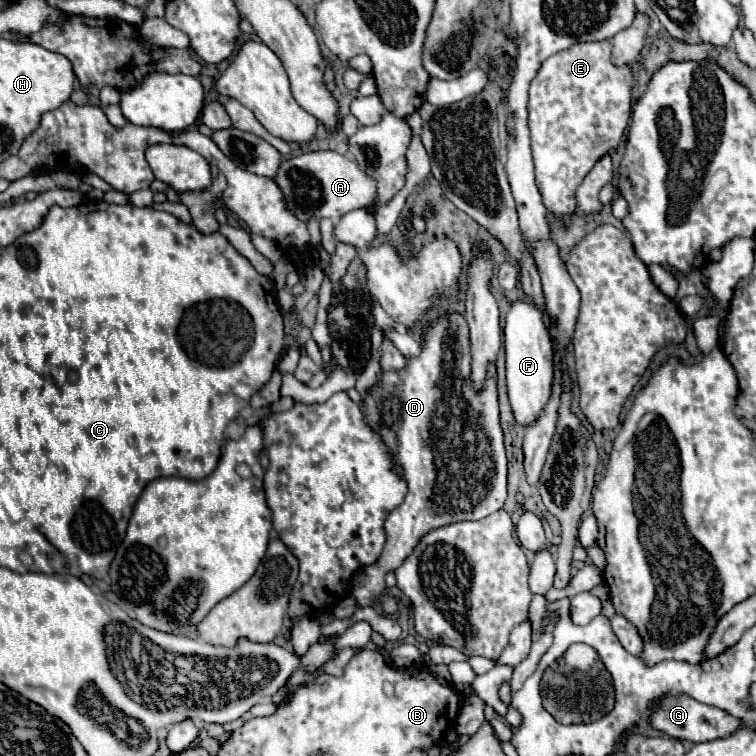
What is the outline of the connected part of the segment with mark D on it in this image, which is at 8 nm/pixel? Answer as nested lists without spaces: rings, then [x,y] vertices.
[[[452,313],[450,317],[440,317],[432,323],[430,331],[424,337],[420,357],[408,359],[404,371],[386,371],[382,373],[380,383],[376,383],[370,393],[364,397],[362,411],[366,421],[374,431],[378,431],[384,443],[392,449],[396,463],[402,467],[402,475],[408,481],[408,495],[396,511],[386,519],[386,547],[376,565],[366,567],[356,575],[352,593],[358,599],[358,605],[372,605],[374,599],[384,591],[386,571],[396,571],[400,563],[414,551],[416,543],[432,529],[444,527],[456,521],[472,521],[488,517],[490,513],[502,509],[506,501],[506,451],[498,417],[498,393],[496,393],[496,367],[488,375],[488,387],[480,395],[472,395],[472,387],[466,385],[470,371],[468,355],[468,323],[462,315]]]

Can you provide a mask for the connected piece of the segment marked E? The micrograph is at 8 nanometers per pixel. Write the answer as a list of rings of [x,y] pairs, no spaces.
[[[586,41],[574,43],[572,47],[554,53],[548,57],[536,77],[530,83],[528,93],[528,127],[532,141],[532,157],[534,157],[534,173],[536,185],[542,195],[542,201],[548,211],[558,217],[572,215],[576,209],[574,191],[586,177],[586,173],[594,167],[594,163],[604,157],[610,149],[618,147],[628,119],[632,115],[632,65],[614,65],[612,63],[612,41]]]

